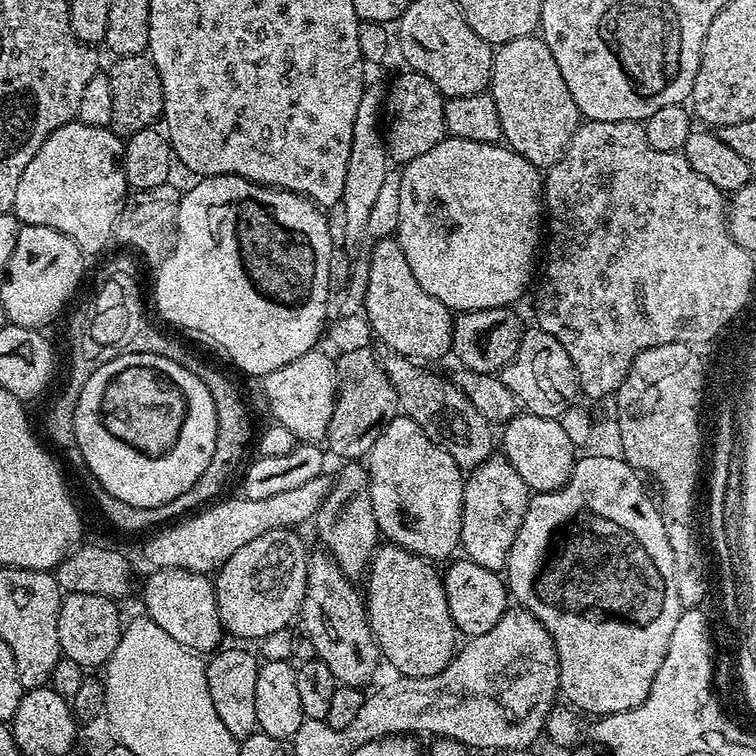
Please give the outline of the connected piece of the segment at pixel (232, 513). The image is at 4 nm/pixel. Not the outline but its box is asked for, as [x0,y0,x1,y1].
[152,474,332,573]

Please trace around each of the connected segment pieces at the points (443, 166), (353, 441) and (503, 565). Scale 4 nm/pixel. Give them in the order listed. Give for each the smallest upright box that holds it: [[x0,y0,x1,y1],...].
[[396,136,544,313],[326,347,401,462],[460,454,530,573]]

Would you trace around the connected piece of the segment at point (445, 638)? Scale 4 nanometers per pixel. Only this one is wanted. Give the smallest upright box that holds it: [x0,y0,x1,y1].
[366,542,458,676]

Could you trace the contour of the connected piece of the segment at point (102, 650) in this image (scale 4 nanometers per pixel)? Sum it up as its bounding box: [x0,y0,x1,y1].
[58,592,122,670]

